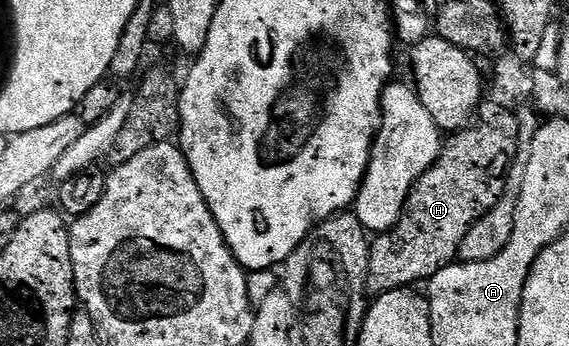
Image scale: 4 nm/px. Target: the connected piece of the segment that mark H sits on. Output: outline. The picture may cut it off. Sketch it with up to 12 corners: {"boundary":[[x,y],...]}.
{"boundary":[[486,99],[370,241],[371,294],[429,282],[504,195],[517,112]]}

